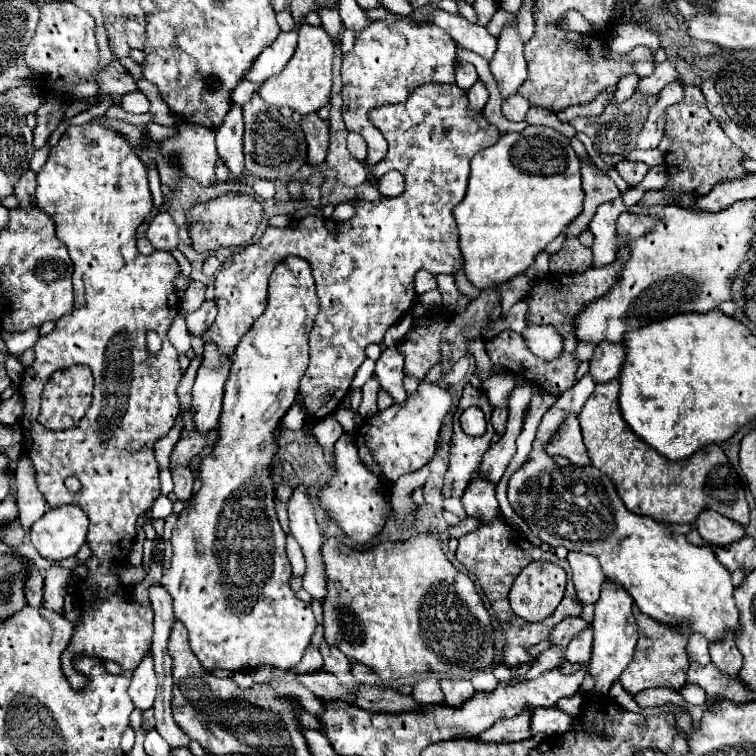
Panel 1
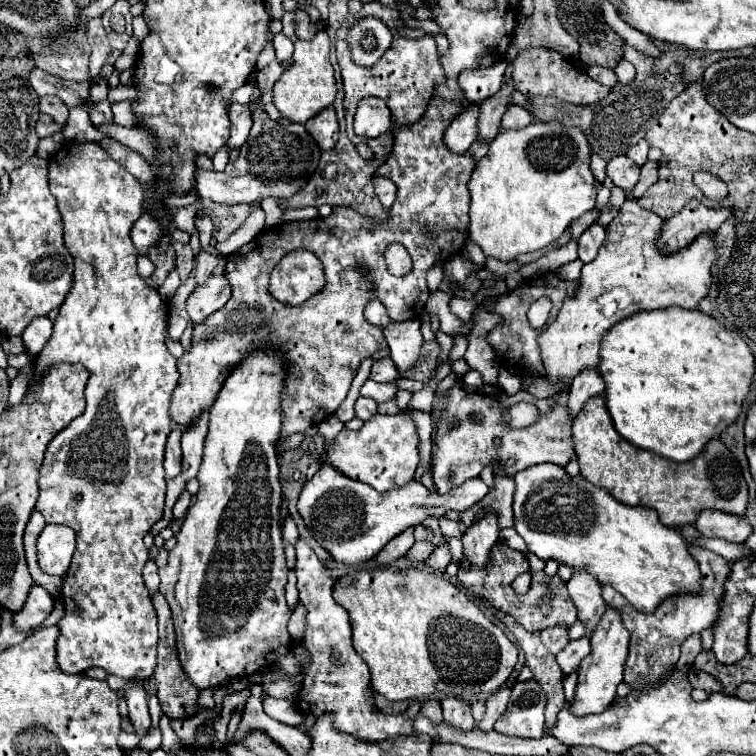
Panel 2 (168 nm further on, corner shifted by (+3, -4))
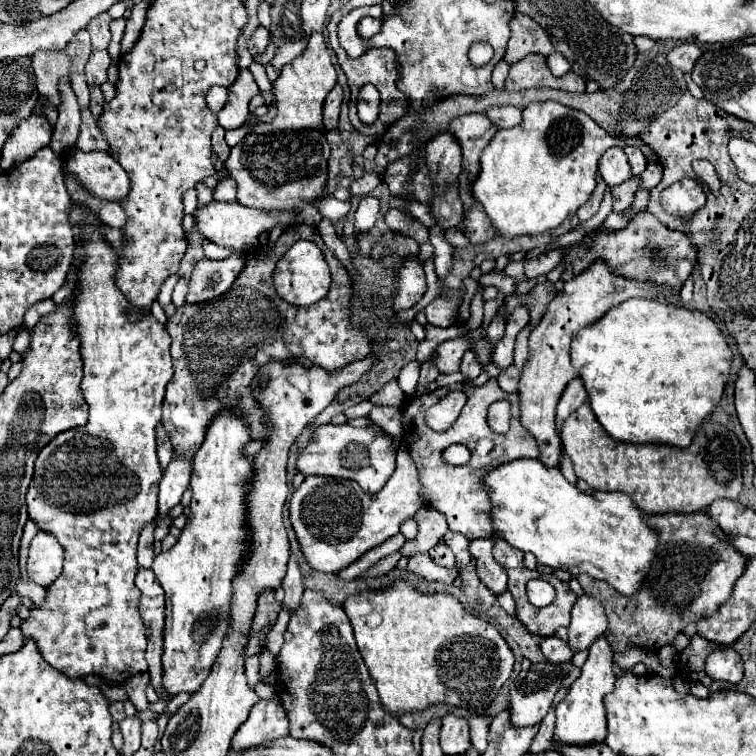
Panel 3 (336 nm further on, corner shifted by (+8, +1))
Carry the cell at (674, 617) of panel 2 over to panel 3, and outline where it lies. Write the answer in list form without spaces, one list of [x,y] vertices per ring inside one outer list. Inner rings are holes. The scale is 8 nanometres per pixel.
[[[696,511],[696,513],[686,513],[686,515],[660,513],[660,515],[646,517],[646,523],[654,531],[658,531],[660,539],[658,539],[654,561],[650,565],[654,569],[650,569],[650,573],[644,579],[644,583],[640,585],[638,593],[634,593],[632,597],[626,597],[626,595],[614,591],[614,587],[610,587],[606,581],[590,579],[590,575],[576,577],[588,595],[596,597],[596,589],[598,589],[598,599],[608,617],[606,639],[608,639],[612,651],[624,651],[628,647],[644,647],[648,651],[658,651],[662,645],[668,645],[688,623],[696,623],[698,619],[708,617],[716,607],[722,605],[722,601],[728,601],[732,587],[738,581],[738,577],[744,573],[744,567],[748,561],[748,557],[744,553],[740,553],[736,547],[730,545],[730,541],[724,537],[724,531],[720,529],[720,525],[716,521],[712,521],[706,511]]]

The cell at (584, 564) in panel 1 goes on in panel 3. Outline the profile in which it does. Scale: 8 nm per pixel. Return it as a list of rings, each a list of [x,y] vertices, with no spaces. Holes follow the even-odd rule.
[[[584,595],[576,601],[572,611],[572,621],[568,625],[568,643],[572,651],[590,649],[590,645],[606,635],[606,613],[596,597]]]

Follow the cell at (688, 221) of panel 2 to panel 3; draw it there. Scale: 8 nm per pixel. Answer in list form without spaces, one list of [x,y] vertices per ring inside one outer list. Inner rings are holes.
[[[644,211],[636,215],[628,227],[620,231],[596,231],[596,239],[592,243],[580,241],[578,245],[572,245],[568,257],[562,257],[560,265],[564,267],[562,281],[570,281],[578,277],[582,271],[586,271],[596,259],[604,261],[608,265],[608,271],[614,275],[620,275],[624,279],[634,281],[650,281],[654,285],[668,285],[672,289],[672,295],[666,297],[668,303],[678,305],[680,303],[680,289],[684,281],[690,277],[692,269],[696,267],[696,251],[690,247],[690,239],[686,239],[680,231],[672,231],[666,225],[662,225],[652,213]]]

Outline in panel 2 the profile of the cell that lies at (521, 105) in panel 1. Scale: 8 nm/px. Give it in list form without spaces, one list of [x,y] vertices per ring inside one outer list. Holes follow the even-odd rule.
[[[507,108],[507,112],[503,114],[501,120],[501,128],[503,130],[511,130],[511,128],[525,128],[531,124],[531,114],[525,108]]]

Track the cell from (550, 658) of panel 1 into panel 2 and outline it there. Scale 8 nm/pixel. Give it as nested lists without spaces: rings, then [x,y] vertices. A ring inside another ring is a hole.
[[[503,686],[499,688],[497,692],[493,692],[489,698],[487,698],[487,712],[485,712],[485,718],[477,724],[481,730],[493,730],[493,724],[495,720],[499,720],[499,716],[505,712],[507,704],[509,704],[509,698],[511,698],[511,688]]]

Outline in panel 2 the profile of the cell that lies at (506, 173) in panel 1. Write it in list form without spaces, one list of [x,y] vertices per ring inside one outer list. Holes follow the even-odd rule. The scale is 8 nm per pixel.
[[[533,122],[521,130],[505,130],[489,144],[489,152],[481,158],[471,174],[469,192],[469,240],[475,242],[485,256],[511,262],[519,254],[535,252],[557,240],[563,230],[581,214],[595,206],[595,178],[589,170],[589,142],[581,130],[563,128],[555,122]]]

